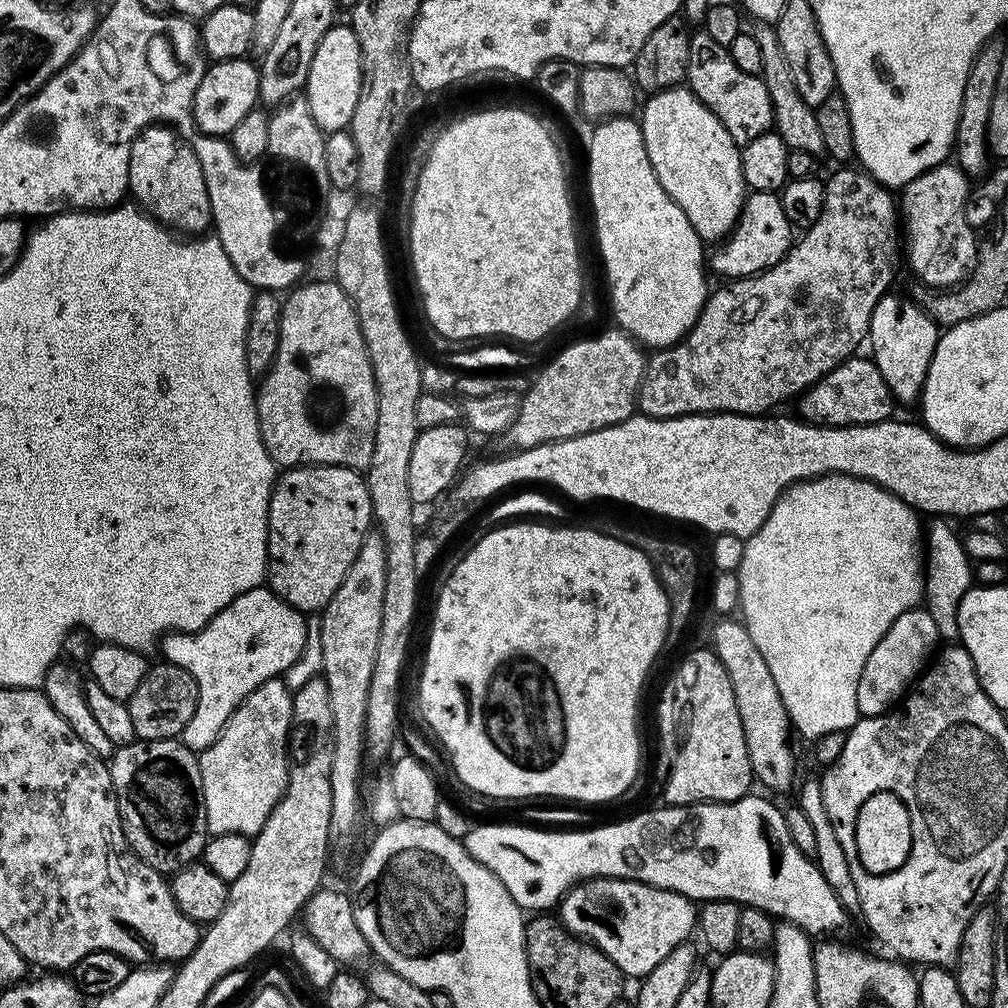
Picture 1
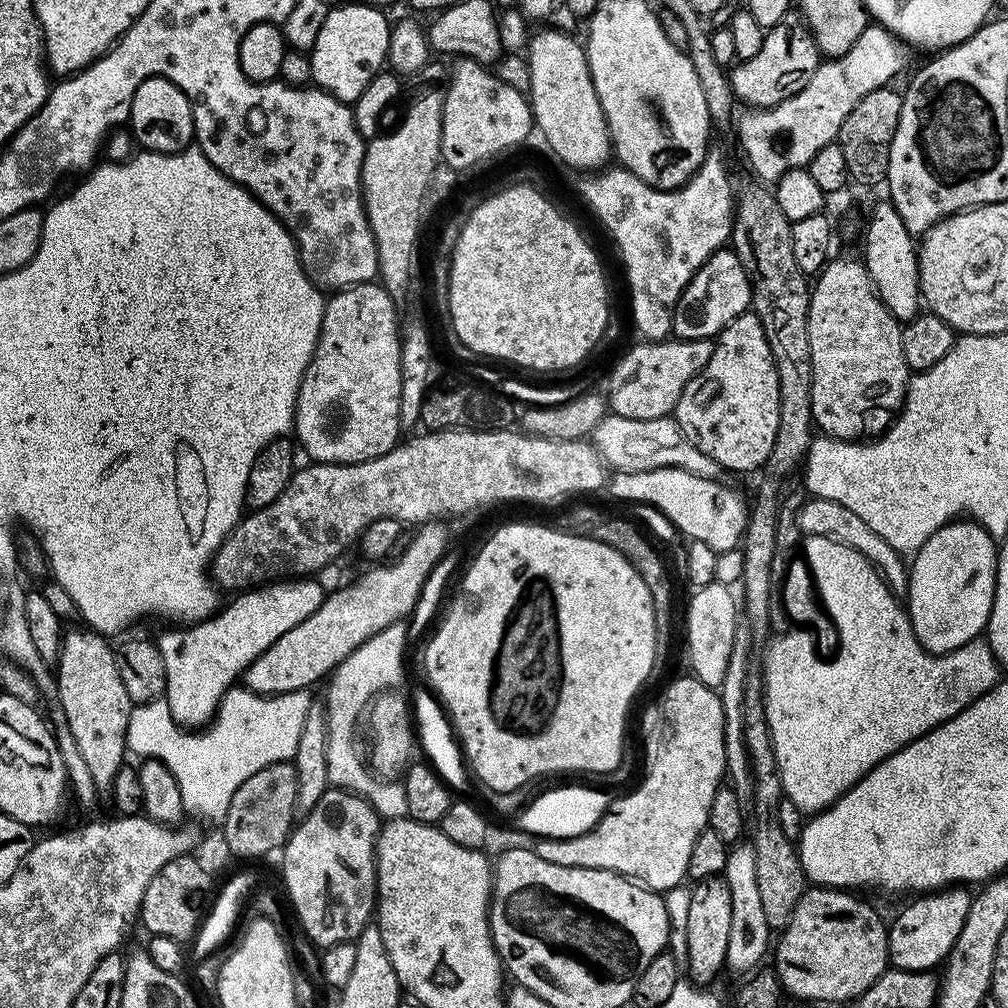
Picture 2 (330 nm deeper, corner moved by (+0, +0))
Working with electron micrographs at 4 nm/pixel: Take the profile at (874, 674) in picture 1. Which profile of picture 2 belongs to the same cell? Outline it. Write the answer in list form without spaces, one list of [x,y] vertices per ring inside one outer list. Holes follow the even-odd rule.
[[[957,518],[930,534],[930,538],[926,538],[926,542],[911,557],[906,611],[918,642],[925,650],[931,652],[933,657],[958,650],[987,629],[996,593],[997,555],[997,541],[981,524],[971,518]]]

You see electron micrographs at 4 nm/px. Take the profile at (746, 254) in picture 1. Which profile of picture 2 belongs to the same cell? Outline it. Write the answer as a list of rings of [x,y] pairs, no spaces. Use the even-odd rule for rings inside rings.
[[[728,246],[719,248],[690,278],[672,310],[671,335],[678,340],[712,340],[734,318],[752,307],[752,282],[738,254]]]

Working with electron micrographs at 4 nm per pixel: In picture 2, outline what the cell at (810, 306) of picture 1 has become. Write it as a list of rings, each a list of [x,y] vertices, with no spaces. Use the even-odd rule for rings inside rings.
[[[749,310],[734,318],[715,337],[710,362],[686,382],[674,419],[682,434],[727,473],[763,469],[770,450],[774,450],[779,417],[778,370],[762,322]]]

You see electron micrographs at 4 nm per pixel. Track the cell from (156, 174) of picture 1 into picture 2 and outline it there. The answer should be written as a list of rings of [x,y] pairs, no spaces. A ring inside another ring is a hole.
[[[155,76],[138,90],[134,90],[134,98],[128,115],[130,135],[137,145],[146,152],[182,152],[193,143],[196,127],[192,117],[192,103],[186,98],[186,94],[174,82],[170,82],[165,76]]]

